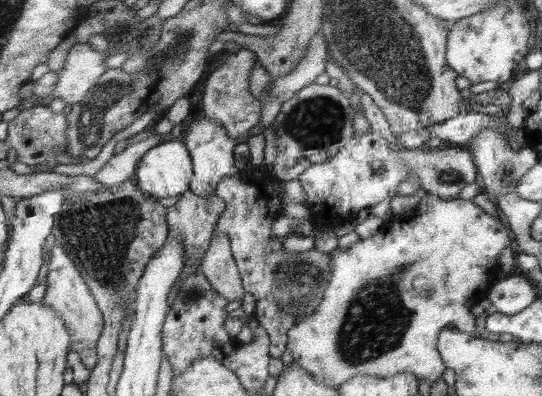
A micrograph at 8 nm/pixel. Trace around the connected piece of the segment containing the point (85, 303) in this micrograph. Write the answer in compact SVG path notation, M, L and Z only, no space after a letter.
M54 244L49 252L48 273L46 274L47 289L42 300L43 304L54 307L69 328L70 349L81 357L81 362L89 370L97 365L97 342L101 337L104 318L90 288L81 276L75 263L67 256L63 246Z

